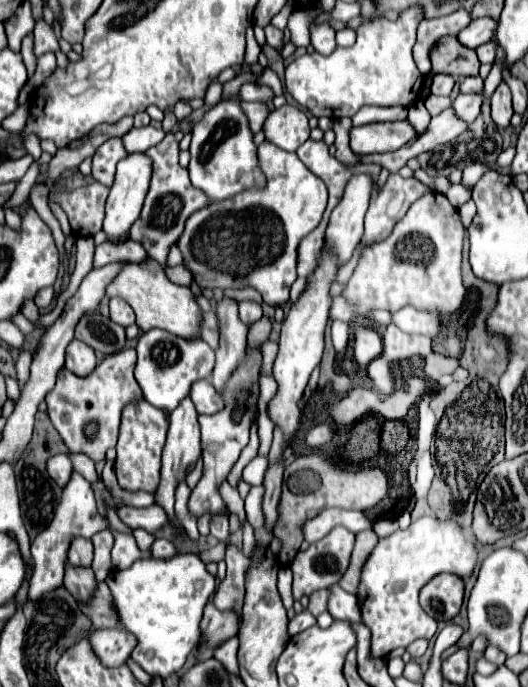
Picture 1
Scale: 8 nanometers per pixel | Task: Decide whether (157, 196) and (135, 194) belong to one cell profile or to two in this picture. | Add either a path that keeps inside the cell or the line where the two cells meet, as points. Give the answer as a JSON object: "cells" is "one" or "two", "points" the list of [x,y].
{"cells":"two","points":[[130,233],[132,225],[140,216],[152,178],[152,160],[146,152]]}

